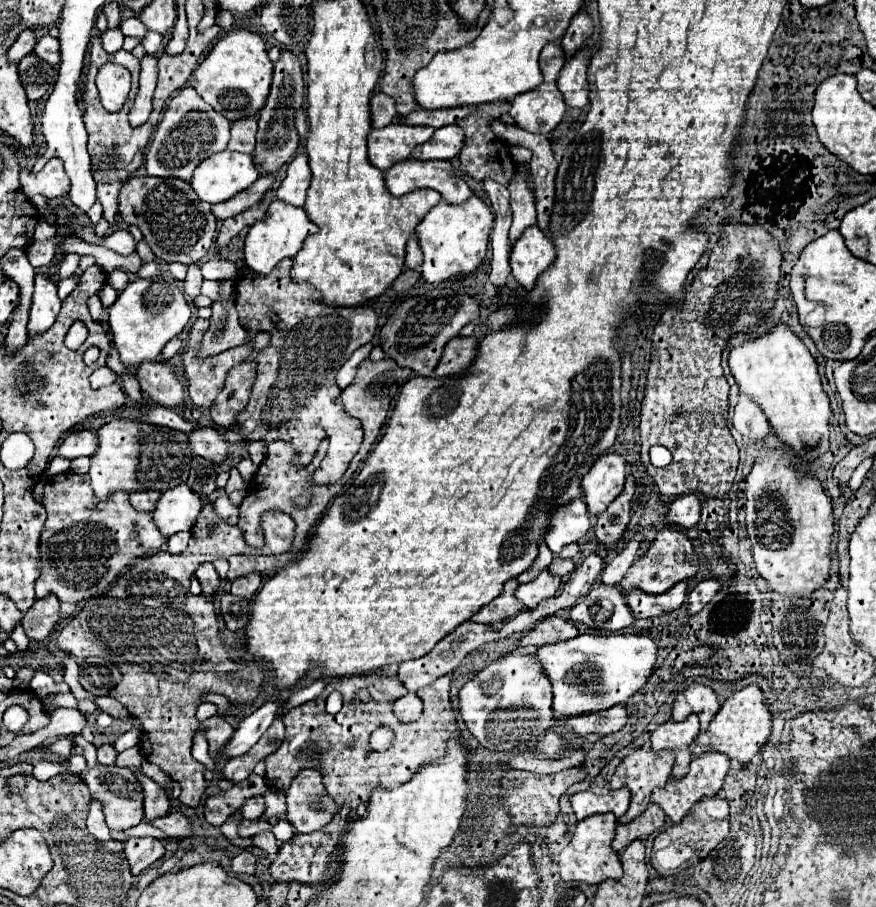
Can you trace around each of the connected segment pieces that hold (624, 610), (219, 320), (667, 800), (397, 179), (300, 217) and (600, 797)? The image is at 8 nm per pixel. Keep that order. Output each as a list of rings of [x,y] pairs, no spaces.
[[[606,584],[592,588],[590,594],[570,610],[570,618],[598,632],[620,632],[634,622],[622,590]]]
[[[232,276],[232,278],[220,282],[220,298],[212,304],[210,328],[202,338],[198,358],[210,358],[210,356],[226,352],[234,346],[240,346],[240,344],[249,345],[253,351],[263,350],[270,344],[269,333],[259,332],[248,336],[248,332],[240,326],[238,312],[234,310],[236,280],[238,280],[238,276]]]
[[[706,752],[706,756],[698,756],[690,762],[690,772],[682,780],[670,778],[666,782],[666,788],[656,788],[652,792],[652,802],[664,810],[664,814],[670,818],[672,824],[678,824],[678,822],[682,822],[684,816],[690,814],[690,810],[694,808],[696,802],[700,802],[702,798],[708,798],[708,796],[716,796],[720,792],[728,768],[730,768],[730,760],[726,760],[720,752]]]
[[[408,158],[392,164],[392,168],[386,170],[384,180],[392,196],[404,196],[418,188],[438,190],[450,204],[462,204],[472,196],[464,176],[456,172],[448,160],[420,162],[416,158]]]
[[[274,200],[270,204],[270,210],[266,214],[264,220],[260,220],[258,224],[254,224],[244,240],[244,256],[246,256],[246,264],[250,270],[258,272],[258,274],[270,274],[272,268],[282,260],[282,258],[294,258],[302,246],[304,240],[318,232],[318,226],[306,216],[306,212],[302,208],[294,208],[288,204],[282,204],[280,200]]]
[[[590,788],[584,792],[576,792],[570,796],[572,810],[578,820],[584,820],[594,814],[612,812],[616,818],[620,818],[630,804],[630,792],[626,788],[610,790],[610,788]]]

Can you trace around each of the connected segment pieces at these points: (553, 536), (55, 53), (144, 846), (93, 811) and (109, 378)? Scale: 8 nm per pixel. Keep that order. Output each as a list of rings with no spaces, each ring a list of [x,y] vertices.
[[[576,498],[550,514],[550,524],[546,526],[544,542],[550,548],[550,552],[558,556],[566,544],[578,542],[586,536],[588,530],[590,516],[586,512],[586,504],[582,498]]]
[[[42,36],[34,48],[34,54],[50,64],[58,64],[60,62],[60,44],[52,36]]]
[[[130,838],[124,844],[124,854],[132,874],[140,874],[148,866],[152,866],[156,860],[164,856],[164,852],[164,842],[156,838]]]
[[[94,802],[90,804],[90,814],[86,818],[86,826],[88,826],[88,832],[96,838],[96,840],[110,840],[110,828],[106,826],[106,820],[104,820],[104,812],[102,812],[102,806],[100,802]]]
[[[98,368],[92,376],[90,376],[90,384],[92,384],[92,388],[100,388],[100,386],[106,386],[106,384],[112,384],[112,382],[116,382],[116,374],[110,370],[110,368]]]

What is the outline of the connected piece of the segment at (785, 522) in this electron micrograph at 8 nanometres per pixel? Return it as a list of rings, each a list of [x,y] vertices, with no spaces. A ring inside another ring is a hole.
[[[764,448],[760,460],[752,466],[746,480],[746,528],[752,542],[752,554],[760,576],[770,584],[770,590],[782,596],[806,598],[820,590],[830,578],[830,538],[834,534],[832,504],[820,486],[820,480],[806,478],[806,472],[790,464],[792,454],[786,448]]]

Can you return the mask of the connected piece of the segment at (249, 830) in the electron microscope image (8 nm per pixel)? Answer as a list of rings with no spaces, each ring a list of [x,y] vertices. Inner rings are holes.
[[[268,818],[268,820],[242,820],[238,832],[240,832],[240,836],[250,838],[250,836],[256,836],[256,834],[260,834],[264,830],[272,830],[272,826],[276,822],[278,822],[278,818]]]

